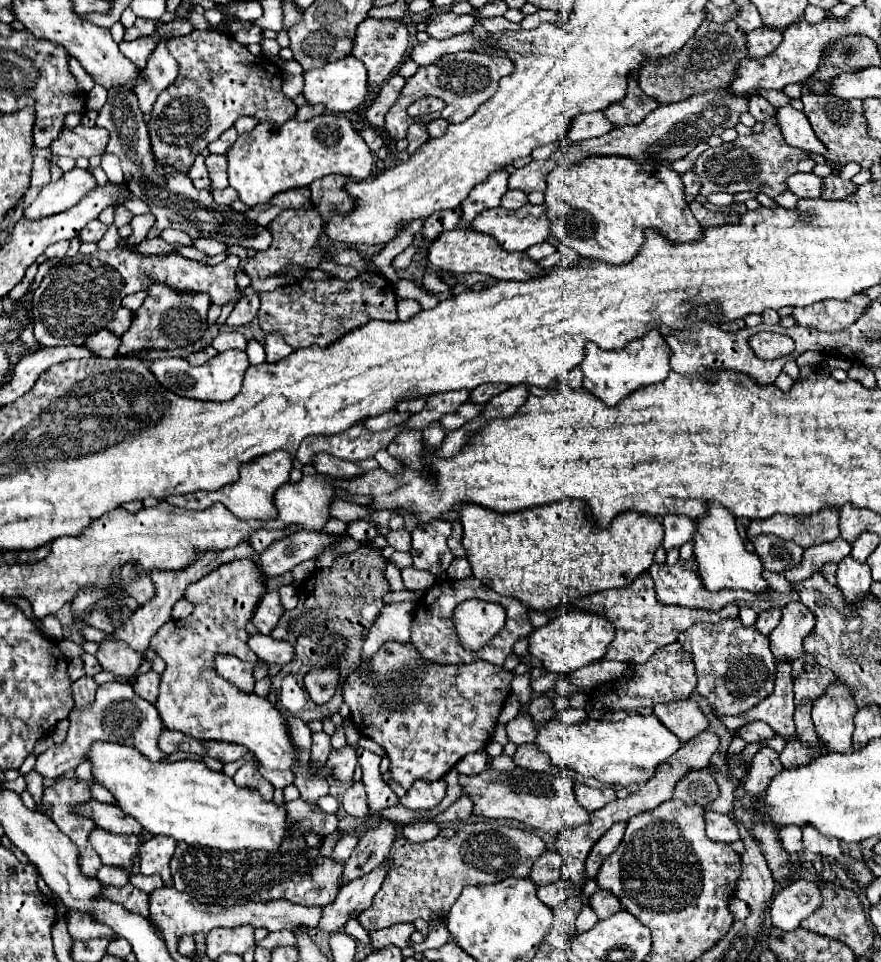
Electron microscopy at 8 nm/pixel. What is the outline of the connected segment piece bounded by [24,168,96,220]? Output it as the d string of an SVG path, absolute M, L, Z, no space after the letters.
M72 168L70 172L64 172L60 180L50 182L40 190L38 198L24 210L24 218L38 220L68 210L70 206L78 204L78 200L86 196L94 186L96 180L90 170Z

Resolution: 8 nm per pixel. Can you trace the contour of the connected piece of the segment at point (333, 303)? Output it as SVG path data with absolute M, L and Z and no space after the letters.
M372 272L358 274L356 280L300 280L290 286L276 288L274 292L260 294L258 322L264 334L278 332L292 348L308 348L318 344L328 348L332 342L344 334L360 328L370 320L398 320L396 316L396 296L392 284Z

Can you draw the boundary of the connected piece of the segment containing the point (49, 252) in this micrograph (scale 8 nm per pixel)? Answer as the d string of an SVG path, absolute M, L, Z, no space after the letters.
M58 242L58 244L52 244L50 248L46 248L46 252L44 252L44 256L46 258L62 258L64 254L66 254L66 250L68 250L68 246L70 246L70 242Z

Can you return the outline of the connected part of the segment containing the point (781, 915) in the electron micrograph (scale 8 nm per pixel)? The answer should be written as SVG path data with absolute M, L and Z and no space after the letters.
M796 880L782 888L770 906L772 926L780 930L796 930L804 918L822 906L820 888L812 880Z

